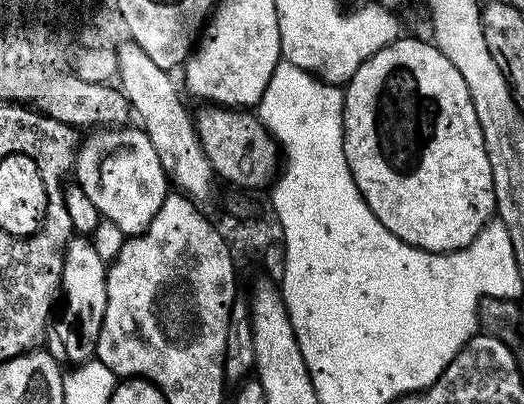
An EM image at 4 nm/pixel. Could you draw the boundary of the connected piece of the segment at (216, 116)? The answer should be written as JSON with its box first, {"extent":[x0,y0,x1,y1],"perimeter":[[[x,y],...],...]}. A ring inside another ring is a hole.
{"extent":[193,105,280,188],"perimeter":[[[202,105],[193,121],[204,153],[219,180],[227,179],[238,187],[263,188],[271,182],[280,163],[280,148],[257,114],[225,105]]]}

